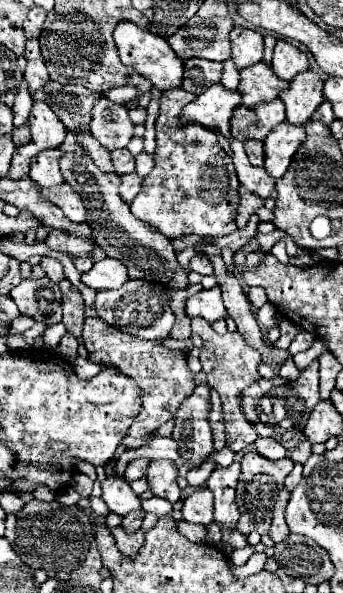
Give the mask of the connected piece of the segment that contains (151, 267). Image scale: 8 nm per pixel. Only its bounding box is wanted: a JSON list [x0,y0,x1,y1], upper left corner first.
[61,152,189,290]

